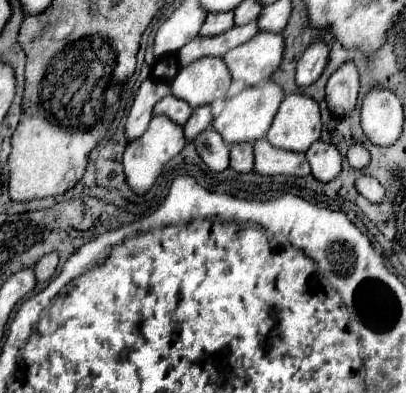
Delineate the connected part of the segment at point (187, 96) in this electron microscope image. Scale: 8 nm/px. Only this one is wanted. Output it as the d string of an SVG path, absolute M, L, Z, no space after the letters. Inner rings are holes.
M203 57L177 73L171 83L171 93L195 109L197 105L225 99L229 85L231 75L225 61L219 57Z

